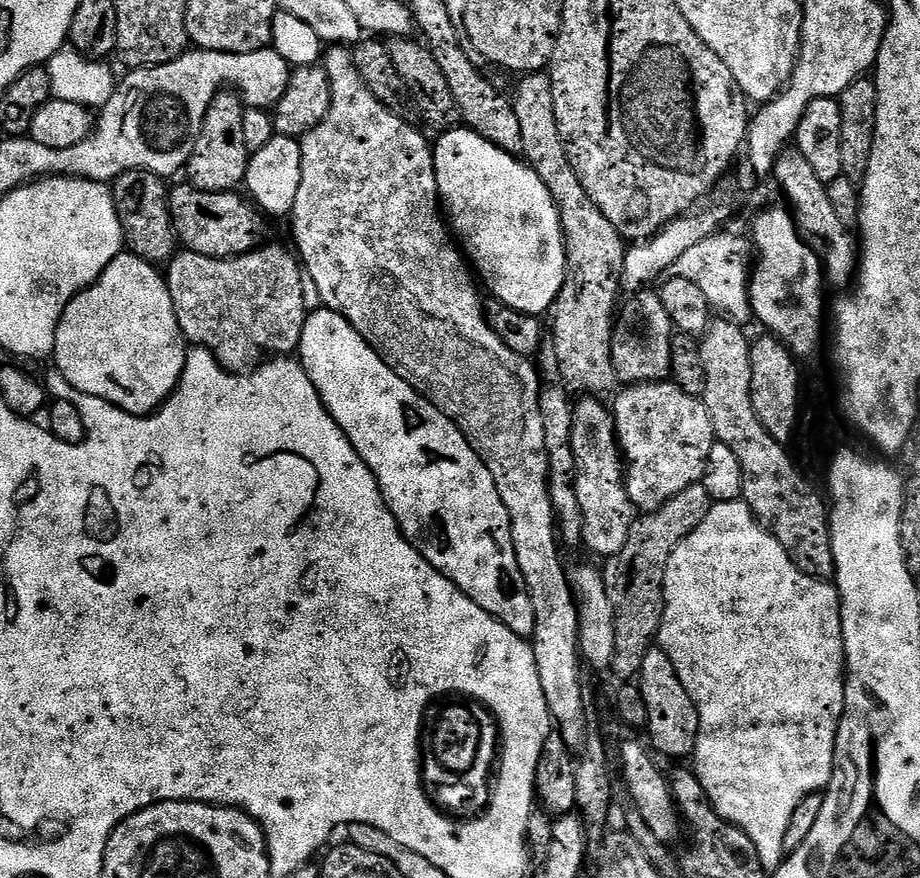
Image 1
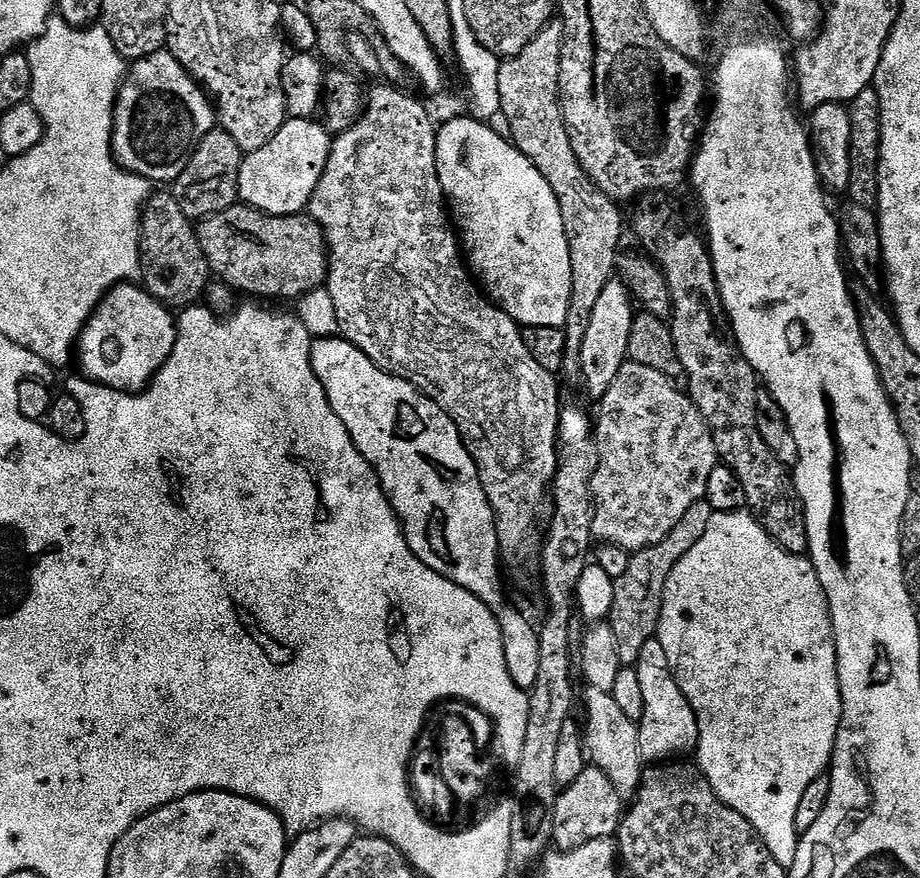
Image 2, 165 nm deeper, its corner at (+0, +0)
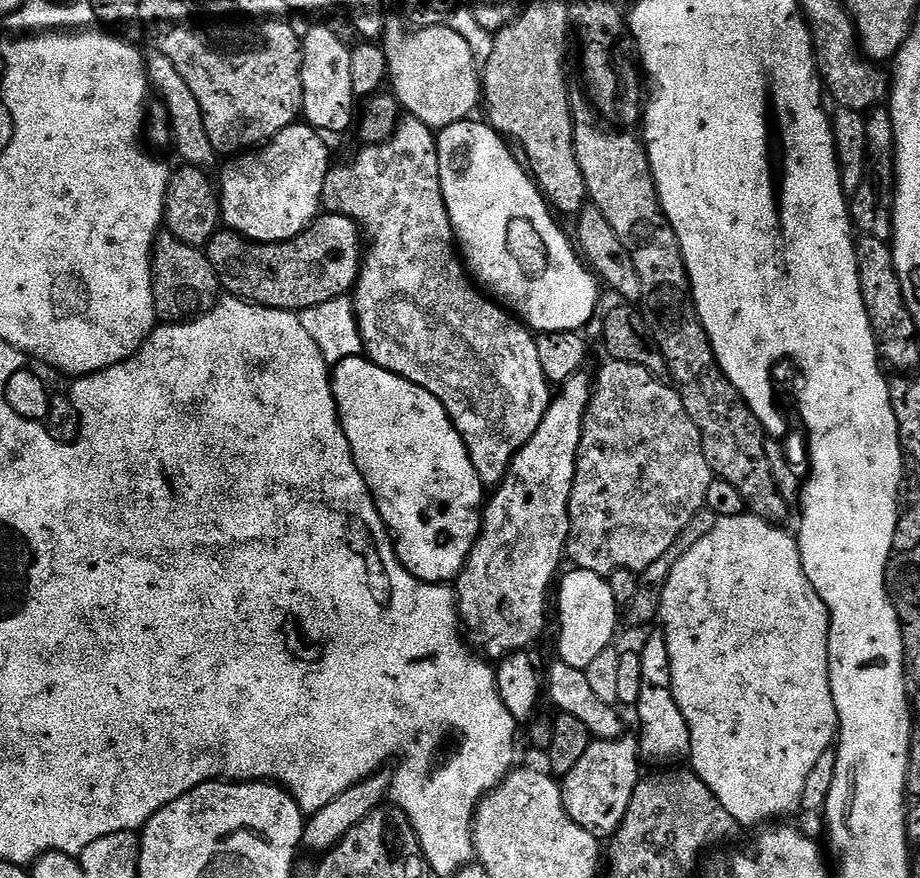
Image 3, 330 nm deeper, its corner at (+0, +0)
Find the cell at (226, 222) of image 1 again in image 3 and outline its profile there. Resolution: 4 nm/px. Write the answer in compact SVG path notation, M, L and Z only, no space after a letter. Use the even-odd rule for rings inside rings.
M321 214L313 220L312 224L300 236L295 236L293 240L278 242L277 244L255 244L236 232L220 230L215 233L206 245L206 255L209 262L214 266L216 277L220 279L220 287L229 297L247 300L249 304L260 304L263 308L277 308L287 312L299 313L310 306L322 306L322 302L330 302L339 296L347 296L356 287L356 280L360 277L360 266L362 263L362 233L349 216L337 216L335 214Z

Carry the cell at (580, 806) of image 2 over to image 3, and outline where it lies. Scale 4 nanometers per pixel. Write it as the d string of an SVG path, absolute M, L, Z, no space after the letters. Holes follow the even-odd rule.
M625 734L618 740L593 739L591 746L582 754L578 766L562 778L564 809L582 830L598 838L611 838L620 829L624 815L628 813L630 798L636 783L642 779L642 759L637 737Z

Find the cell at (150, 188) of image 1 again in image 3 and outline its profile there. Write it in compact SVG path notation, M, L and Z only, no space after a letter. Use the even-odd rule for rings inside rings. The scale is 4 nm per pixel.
M167 230L157 235L152 253L152 289L156 314L161 321L174 324L191 322L215 308L222 296L220 279L207 255L199 247L187 245Z

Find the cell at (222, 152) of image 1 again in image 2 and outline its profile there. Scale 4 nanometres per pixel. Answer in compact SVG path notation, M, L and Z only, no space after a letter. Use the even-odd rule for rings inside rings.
M217 126L208 132L191 156L186 170L173 181L172 191L179 200L182 212L193 220L201 220L224 209L232 208L239 201L238 174L244 153L236 140Z

